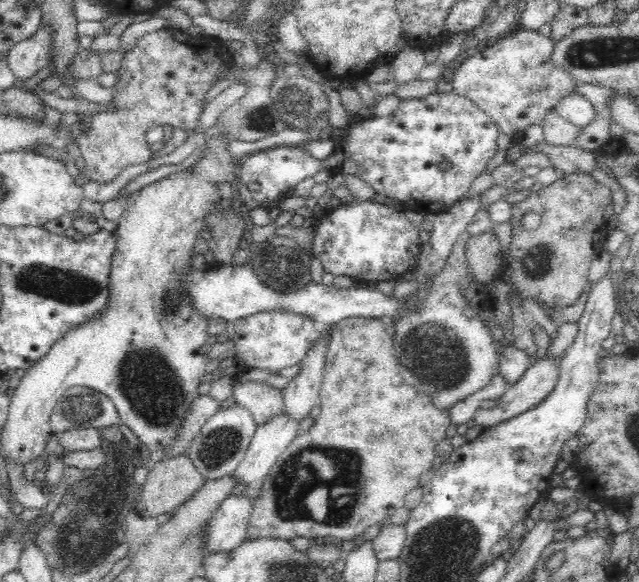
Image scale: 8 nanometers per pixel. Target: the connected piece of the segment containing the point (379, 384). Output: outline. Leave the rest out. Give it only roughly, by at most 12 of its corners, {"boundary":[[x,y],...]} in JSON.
{"boundary":[[380,318],[333,324],[320,415],[247,539],[339,544],[432,468],[448,409]]}

